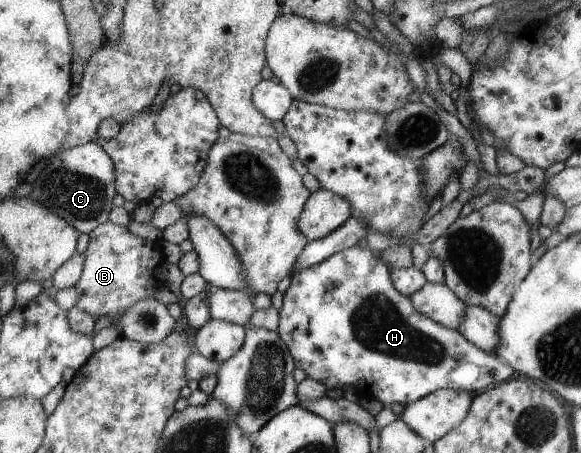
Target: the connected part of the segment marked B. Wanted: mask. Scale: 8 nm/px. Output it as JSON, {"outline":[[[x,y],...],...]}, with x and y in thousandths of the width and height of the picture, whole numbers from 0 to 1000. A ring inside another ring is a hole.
{"outline":[[[188,486],[169,497],[150,519],[153,532],[141,556],[143,594],[134,618],[126,627],[134,647],[134,664],[129,673],[155,691],[162,702],[186,693],[193,702],[189,715],[196,717],[207,737],[205,702],[217,680],[236,662],[260,656],[267,642],[286,634],[282,616],[287,578],[281,572],[270,530],[251,530],[224,517],[215,499],[193,494]]]}

